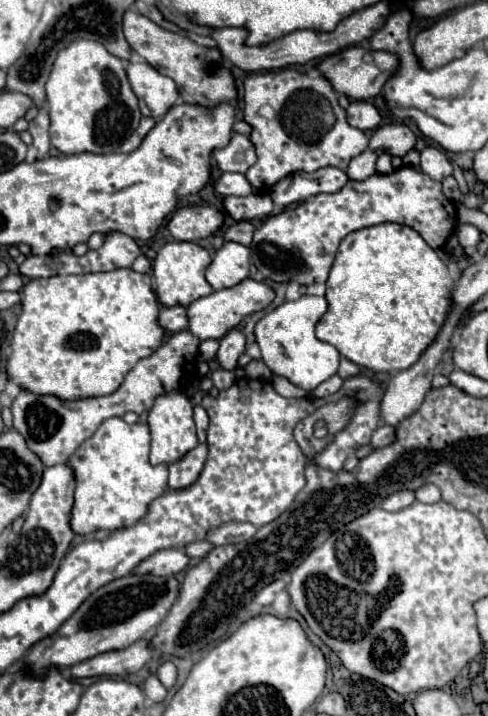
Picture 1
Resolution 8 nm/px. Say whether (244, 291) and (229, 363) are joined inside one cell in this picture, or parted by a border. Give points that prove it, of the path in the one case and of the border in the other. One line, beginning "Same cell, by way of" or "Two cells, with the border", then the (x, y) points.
Two cells, with the border (219, 341), (221, 338), (223, 338), (223, 336), (225, 336), (225, 334), (227, 334), (227, 332), (234, 330), (236, 327), (239, 327)

